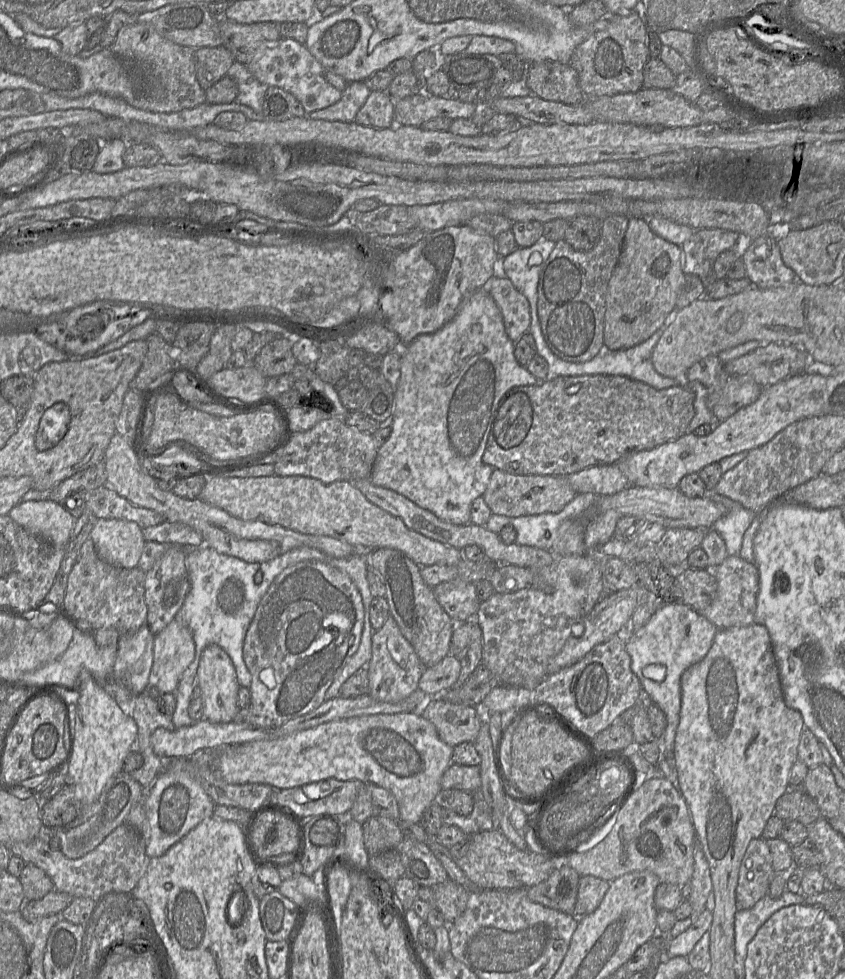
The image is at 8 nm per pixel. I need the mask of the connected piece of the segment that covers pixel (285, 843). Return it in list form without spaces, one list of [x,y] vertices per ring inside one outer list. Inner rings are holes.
[[[281,811],[261,814],[256,819],[250,836],[256,852],[261,857],[276,858],[297,854],[303,844],[300,823]]]

